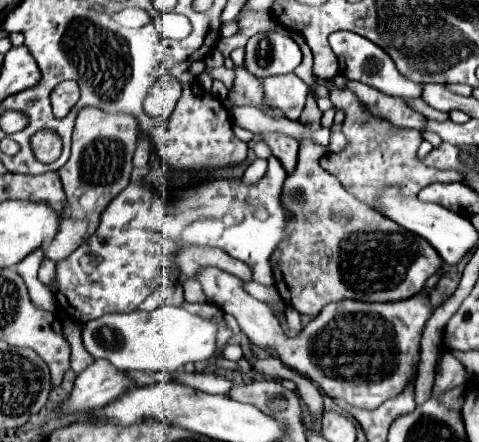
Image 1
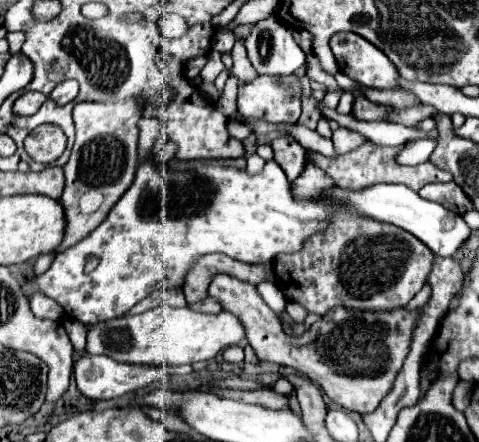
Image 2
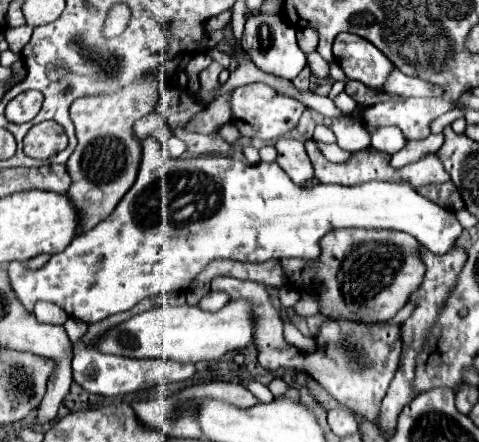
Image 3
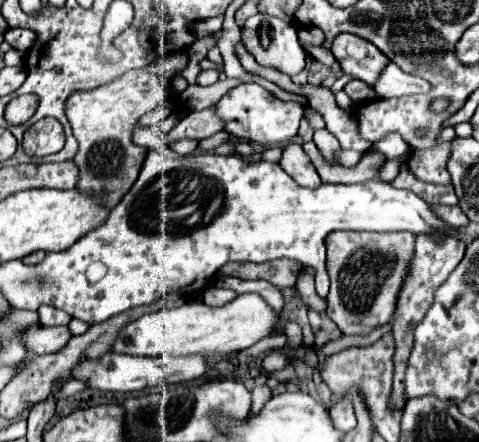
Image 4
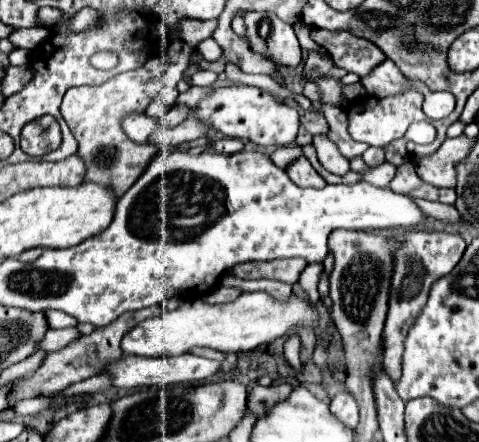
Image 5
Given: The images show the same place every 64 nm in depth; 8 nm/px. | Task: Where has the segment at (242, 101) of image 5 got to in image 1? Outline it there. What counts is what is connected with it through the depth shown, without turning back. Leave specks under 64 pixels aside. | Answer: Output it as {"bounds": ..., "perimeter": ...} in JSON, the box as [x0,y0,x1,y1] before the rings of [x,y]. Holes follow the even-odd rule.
{"bounds":[262,74,308,120],"perimeter":[[[284,74],[284,76],[270,76],[262,80],[264,92],[266,92],[266,104],[272,108],[280,108],[286,118],[298,120],[306,96],[308,96],[308,84],[304,84],[296,74]]]}

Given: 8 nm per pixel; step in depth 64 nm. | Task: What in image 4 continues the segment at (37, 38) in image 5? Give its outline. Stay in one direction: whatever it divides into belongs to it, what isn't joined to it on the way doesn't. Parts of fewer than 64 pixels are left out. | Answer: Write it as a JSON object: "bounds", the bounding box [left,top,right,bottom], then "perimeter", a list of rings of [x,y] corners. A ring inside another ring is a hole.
{"bounds":[4,28,36,52],"perimeter":[[[8,28],[8,30],[4,32],[4,40],[6,40],[14,50],[26,52],[28,46],[36,40],[36,34],[26,28]]]}

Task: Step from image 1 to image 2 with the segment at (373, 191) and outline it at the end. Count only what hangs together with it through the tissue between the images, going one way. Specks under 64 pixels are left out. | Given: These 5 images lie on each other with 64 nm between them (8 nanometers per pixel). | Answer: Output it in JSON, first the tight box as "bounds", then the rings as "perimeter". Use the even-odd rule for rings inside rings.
{"bounds":[306,53,452,192],"perimeter":[[[309,53],[306,57],[309,65],[306,70],[307,77],[312,81],[324,84],[328,88],[328,92],[336,92],[338,84],[334,80],[334,76],[330,76],[330,74],[322,70],[319,60],[314,54]],[[366,140],[364,144],[360,144],[358,148],[350,150],[344,156],[332,156],[326,158],[322,154],[314,154],[312,160],[318,168],[322,168],[326,174],[330,174],[336,184],[340,184],[340,188],[348,190],[348,192],[356,192],[358,188],[368,188],[372,184],[380,184],[380,182],[400,182],[406,184],[408,188],[412,188],[414,192],[418,192],[422,186],[426,186],[428,182],[450,182],[452,176],[428,162],[418,164],[418,166],[400,166],[396,164],[396,154],[400,154],[400,150],[404,148],[404,144],[400,146],[378,146],[370,140]]]}

